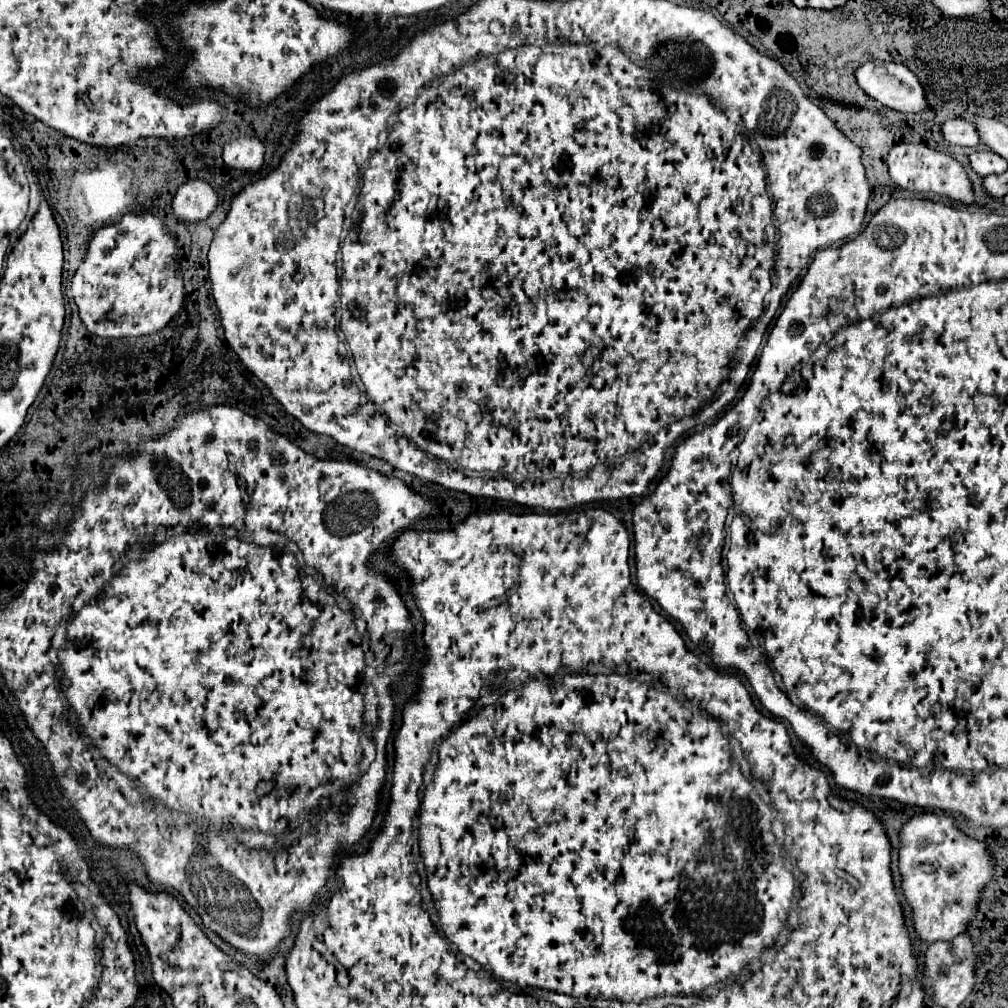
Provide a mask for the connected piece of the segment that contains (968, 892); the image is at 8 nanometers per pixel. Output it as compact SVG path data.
M922 812L908 820L900 830L900 860L898 868L902 874L902 894L912 908L914 928L924 942L952 940L966 930L968 922L974 918L976 900L980 890L992 880L992 858L986 854L982 842L962 834L950 816L936 816L932 812Z

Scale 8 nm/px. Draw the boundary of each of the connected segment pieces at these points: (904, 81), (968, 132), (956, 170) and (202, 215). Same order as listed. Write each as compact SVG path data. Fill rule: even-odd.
M866 62L856 70L860 88L880 104L916 114L926 108L924 90L912 70L896 62Z
M952 118L942 124L942 138L954 146L978 146L980 144L976 126L960 118Z
M900 142L888 152L888 172L890 178L904 190L910 192L922 192L922 194L934 194L934 196L946 196L954 202L962 204L972 204L972 184L964 172L964 168L948 154L936 152L928 146L916 146L916 144L906 144Z
M188 180L172 200L172 214L178 222L192 224L206 220L218 206L218 196L204 180Z

